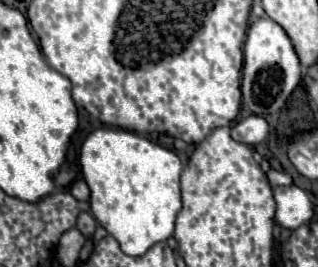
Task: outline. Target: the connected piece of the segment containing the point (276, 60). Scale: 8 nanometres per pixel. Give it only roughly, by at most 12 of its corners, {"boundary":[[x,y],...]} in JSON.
{"boundary":[[256,19],[244,45],[242,101],[278,113],[302,65],[286,31]]}

